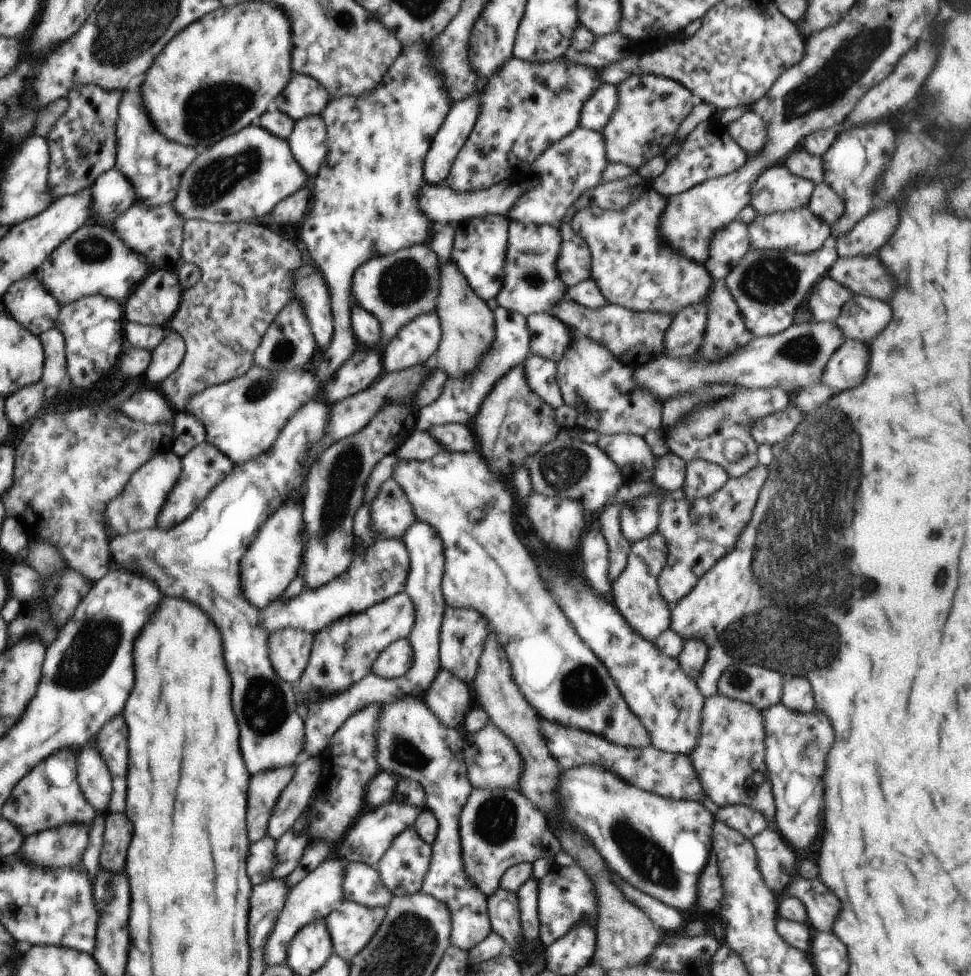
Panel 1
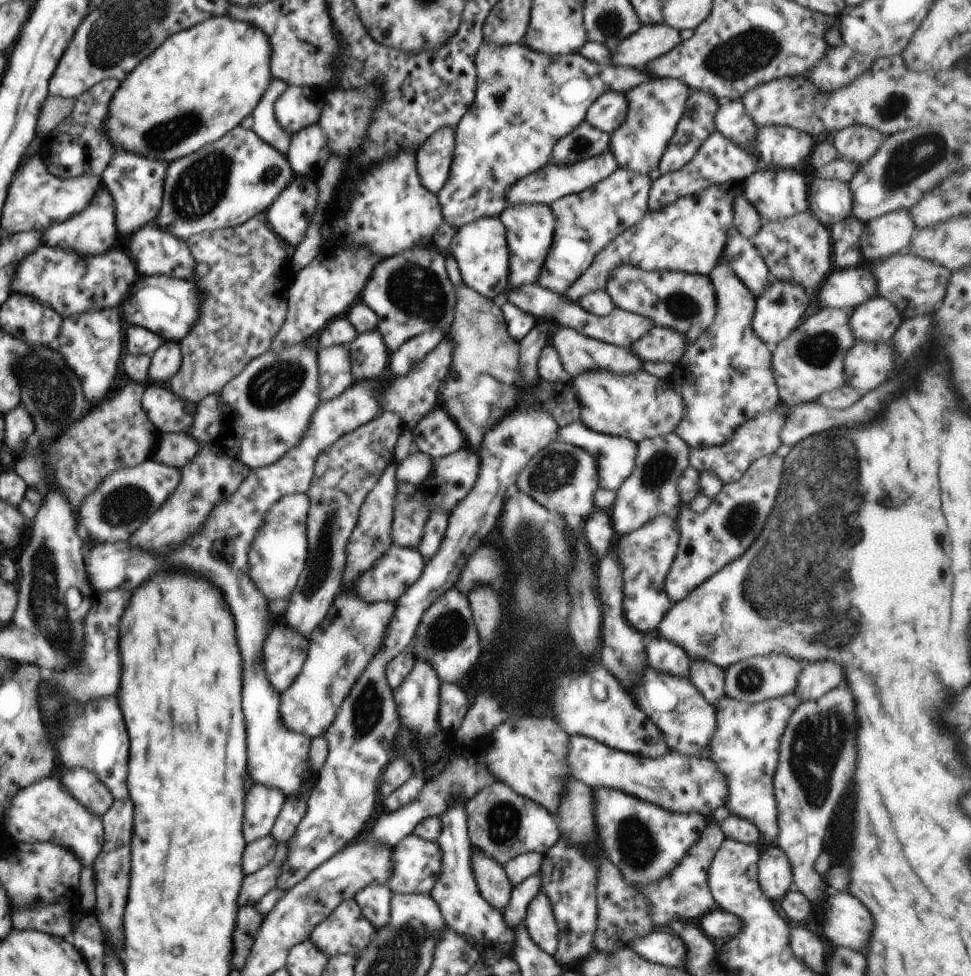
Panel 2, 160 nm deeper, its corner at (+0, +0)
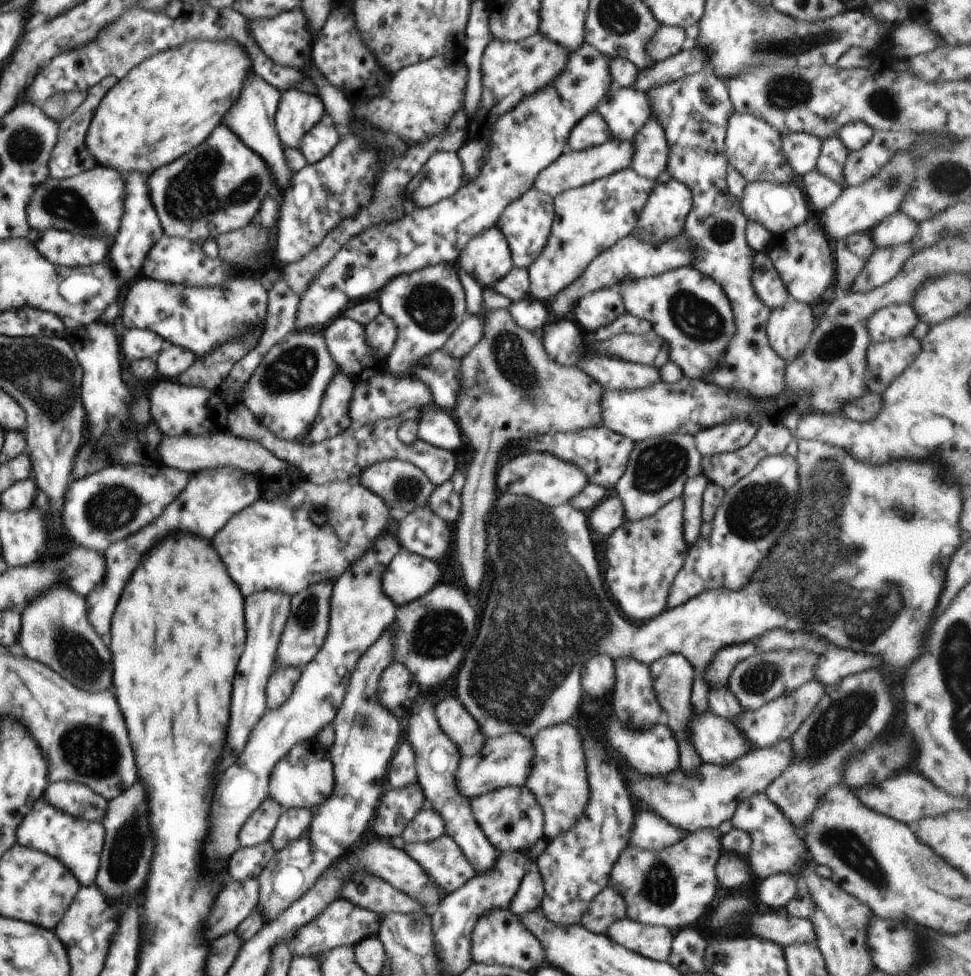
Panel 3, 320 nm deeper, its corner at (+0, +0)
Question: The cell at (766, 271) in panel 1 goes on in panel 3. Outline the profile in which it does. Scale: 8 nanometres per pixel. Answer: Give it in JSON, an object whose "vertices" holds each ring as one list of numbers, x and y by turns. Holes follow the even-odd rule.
{"vertices":[[791,299,784,308,770,310,766,336,774,352,790,364,804,352,816,326,810,305]]}

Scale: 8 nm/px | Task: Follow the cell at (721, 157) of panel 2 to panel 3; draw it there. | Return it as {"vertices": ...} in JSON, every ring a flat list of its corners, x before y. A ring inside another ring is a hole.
{"vertices":[[672,178,666,184,657,183,652,194,649,194,648,202,640,212,638,228,634,231,638,238,654,246,676,238,684,230,686,216,692,209,693,196,692,190,686,184,678,182,676,178]]}

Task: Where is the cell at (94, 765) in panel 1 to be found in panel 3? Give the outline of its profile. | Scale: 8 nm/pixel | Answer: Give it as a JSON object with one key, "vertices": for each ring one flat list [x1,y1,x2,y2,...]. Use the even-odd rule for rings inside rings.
{"vertices":[[70,781,50,783,44,792,44,800,70,816,100,823,109,806,108,801,88,786]]}

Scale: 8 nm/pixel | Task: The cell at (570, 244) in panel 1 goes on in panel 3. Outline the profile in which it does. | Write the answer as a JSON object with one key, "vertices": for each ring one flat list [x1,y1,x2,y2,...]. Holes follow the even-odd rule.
{"vertices":[[629,167,611,176,590,182,585,186,566,190,566,192,554,197,555,218,551,226,550,237,546,247,542,250,542,254,527,269,530,296,547,304,558,292,561,292,566,286,570,286,574,280,577,280,598,254,612,248,620,238,626,238,628,234,635,231,638,228,640,212,648,202,649,194,652,194,652,190,656,185,656,181,648,181,648,178,640,177]]}

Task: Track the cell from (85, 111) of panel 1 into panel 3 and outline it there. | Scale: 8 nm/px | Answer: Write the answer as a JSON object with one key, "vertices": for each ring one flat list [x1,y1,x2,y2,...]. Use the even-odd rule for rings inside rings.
{"vertices":[[110,75,104,78,99,83,96,83,91,89,87,91,87,98,70,114,65,117,59,124,59,136,56,147,52,150,52,155,49,163,49,176,54,179,66,179,73,175,81,174,82,172,92,169,96,166,96,162,92,162,92,156,87,152,85,146,85,137,104,96,111,90,111,88,119,81,116,77]]}

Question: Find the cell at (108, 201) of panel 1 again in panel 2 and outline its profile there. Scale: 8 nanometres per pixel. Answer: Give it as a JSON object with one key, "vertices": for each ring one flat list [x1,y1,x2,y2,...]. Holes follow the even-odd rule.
{"vertices":[[104,182,101,183,99,193,96,195,94,202,89,203,88,210,80,212,76,218,50,226,42,232,42,243,53,249,66,248,67,251,74,250,78,255,84,257,96,256,108,252,114,242,119,245,120,234,116,224,116,216,114,216,114,200,109,189,105,187]]}

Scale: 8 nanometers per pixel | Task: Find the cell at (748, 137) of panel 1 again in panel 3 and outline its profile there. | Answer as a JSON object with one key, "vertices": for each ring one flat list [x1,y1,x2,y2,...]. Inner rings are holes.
{"vertices":[[797,132,782,136,782,152,786,162,801,178,805,173,816,169,823,140,807,132]]}

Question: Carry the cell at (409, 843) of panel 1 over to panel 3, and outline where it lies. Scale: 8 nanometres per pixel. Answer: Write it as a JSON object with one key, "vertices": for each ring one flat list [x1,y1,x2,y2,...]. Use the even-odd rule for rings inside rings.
{"vertices":[[447,833,432,841,408,842,403,850,444,894,459,890,476,875,460,846]]}

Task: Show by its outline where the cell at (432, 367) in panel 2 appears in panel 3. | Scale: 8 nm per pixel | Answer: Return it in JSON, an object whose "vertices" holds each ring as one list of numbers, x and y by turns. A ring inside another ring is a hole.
{"vertices":[[466,314,460,327,446,342,443,350,452,357,462,359,485,334,485,316]]}

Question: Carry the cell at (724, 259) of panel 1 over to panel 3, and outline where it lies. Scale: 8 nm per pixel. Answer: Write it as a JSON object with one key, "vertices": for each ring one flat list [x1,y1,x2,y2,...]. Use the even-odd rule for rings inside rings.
{"vertices":[[767,250,756,254,752,270,752,288,761,302,772,309,784,306,791,298,788,298,790,295,784,288,776,268,772,266,772,260,766,254]]}

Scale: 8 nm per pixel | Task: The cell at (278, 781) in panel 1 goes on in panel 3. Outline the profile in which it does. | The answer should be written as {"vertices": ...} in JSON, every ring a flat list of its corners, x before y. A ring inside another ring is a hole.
{"vertices":[[268,798,259,808,256,808,244,828,240,830,240,844,242,846,256,846,269,842,274,828,283,814,284,808,280,807,272,798]]}

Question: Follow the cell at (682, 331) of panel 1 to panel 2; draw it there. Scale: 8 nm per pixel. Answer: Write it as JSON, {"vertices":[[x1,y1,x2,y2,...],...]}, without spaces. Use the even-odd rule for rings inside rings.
{"vertices":[[654,326,634,341,628,351,644,363,676,364,687,348,685,337,674,329]]}

